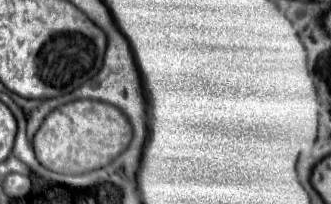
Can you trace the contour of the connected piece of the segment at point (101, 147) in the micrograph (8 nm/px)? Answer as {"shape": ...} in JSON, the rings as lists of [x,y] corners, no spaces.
{"shape":[[[74,100],[58,106],[44,118],[32,138],[32,148],[44,168],[58,174],[84,174],[110,164],[126,150],[130,138],[130,122],[118,108],[96,100]]]}

